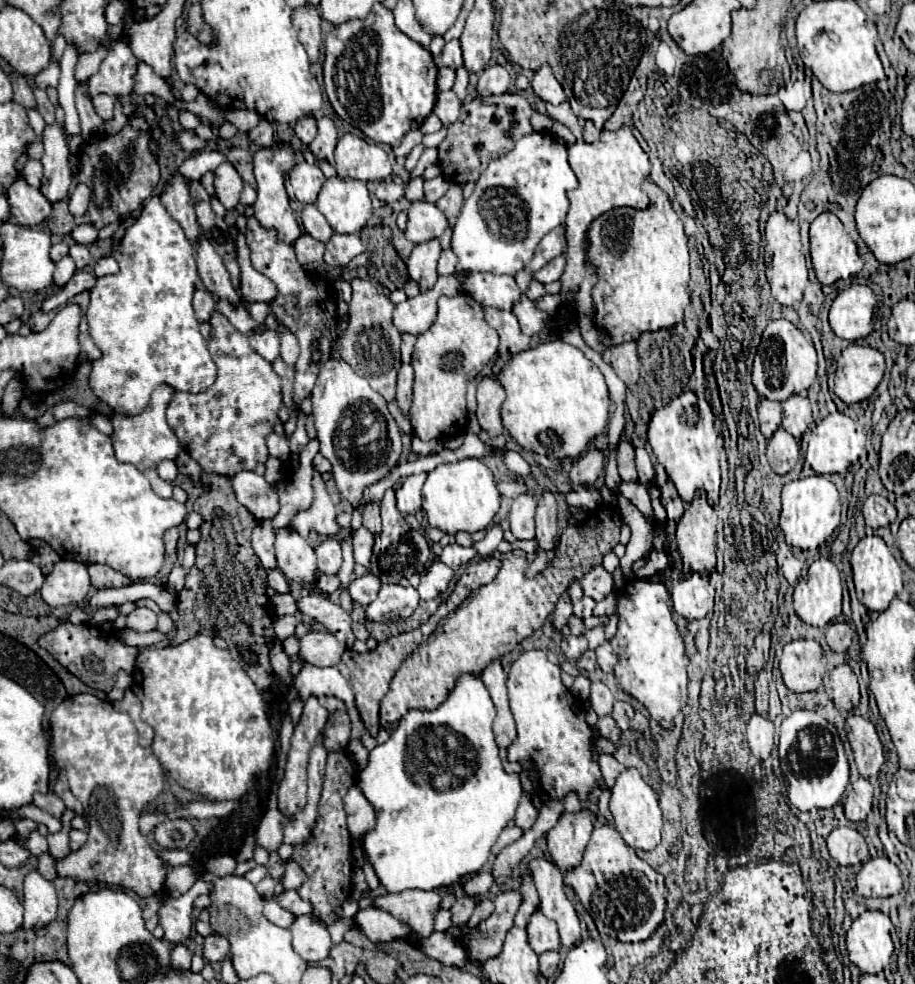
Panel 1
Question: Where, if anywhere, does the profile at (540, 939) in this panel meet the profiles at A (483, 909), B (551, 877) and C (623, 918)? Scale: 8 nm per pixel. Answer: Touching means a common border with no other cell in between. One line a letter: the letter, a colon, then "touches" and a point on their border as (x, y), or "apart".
A: apart
B: touches (556, 924)
C: apart

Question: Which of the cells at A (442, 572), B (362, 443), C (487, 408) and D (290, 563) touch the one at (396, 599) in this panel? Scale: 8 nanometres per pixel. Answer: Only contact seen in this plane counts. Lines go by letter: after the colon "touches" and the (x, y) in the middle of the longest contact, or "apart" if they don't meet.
A: touches (418, 594)
B: apart
C: apart
D: apart

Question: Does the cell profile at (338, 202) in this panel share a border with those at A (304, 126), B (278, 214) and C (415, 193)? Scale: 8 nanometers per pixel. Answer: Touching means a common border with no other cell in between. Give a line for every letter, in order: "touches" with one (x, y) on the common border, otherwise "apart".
A: apart
B: apart
C: apart

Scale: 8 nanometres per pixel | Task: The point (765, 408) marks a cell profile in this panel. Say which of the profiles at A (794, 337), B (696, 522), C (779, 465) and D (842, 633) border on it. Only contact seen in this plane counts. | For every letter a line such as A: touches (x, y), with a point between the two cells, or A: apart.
A: touches (771, 400)
B: apart
C: touches (774, 433)
D: apart

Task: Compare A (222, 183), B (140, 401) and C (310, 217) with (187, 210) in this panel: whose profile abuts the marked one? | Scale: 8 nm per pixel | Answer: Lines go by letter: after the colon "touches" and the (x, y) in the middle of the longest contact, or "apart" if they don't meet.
A: apart
B: touches (175, 220)
C: apart

